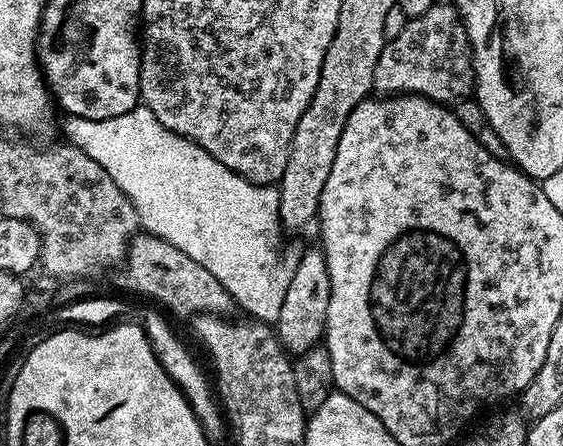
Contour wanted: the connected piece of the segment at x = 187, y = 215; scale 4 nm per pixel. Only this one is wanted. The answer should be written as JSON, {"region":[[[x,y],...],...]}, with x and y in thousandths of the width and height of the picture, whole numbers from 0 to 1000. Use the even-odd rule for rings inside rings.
{"region":[[[252,235],[238,240],[229,253],[215,253],[215,262],[146,267],[135,258],[119,258],[114,269],[112,294],[119,300],[114,303],[117,318],[130,323],[131,330],[140,330],[151,343],[158,343],[158,352],[165,352],[165,361],[172,361],[179,370],[179,379],[187,379],[187,388],[194,388],[194,397],[201,397],[201,406],[208,406],[211,422],[233,444],[233,455],[240,462],[240,475],[247,482],[256,520],[300,540],[300,549],[314,549],[314,558],[321,558],[321,567],[336,567],[336,576],[343,576],[343,585],[350,585],[350,594],[364,594],[364,603],[371,603],[371,612],[378,612],[378,621],[385,621],[385,630],[393,630],[393,639],[400,639],[400,648],[417,675],[419,691],[426,700],[437,702],[444,713],[465,717],[474,711],[467,706],[488,711],[497,702],[499,679],[506,670],[515,623],[522,617],[526,583],[522,578],[503,581],[501,567],[496,565],[496,518],[499,520],[496,430],[487,417],[444,410],[440,401],[428,397],[419,383],[409,383],[405,374],[393,370],[393,361],[380,357],[373,343],[357,334],[343,316],[293,289],[293,280],[286,280],[286,271],[279,271],[275,256]]]}

